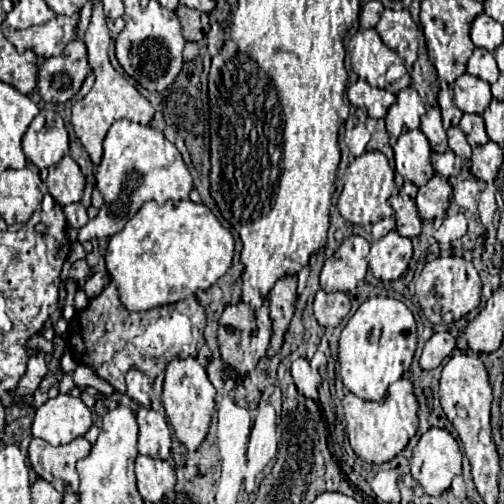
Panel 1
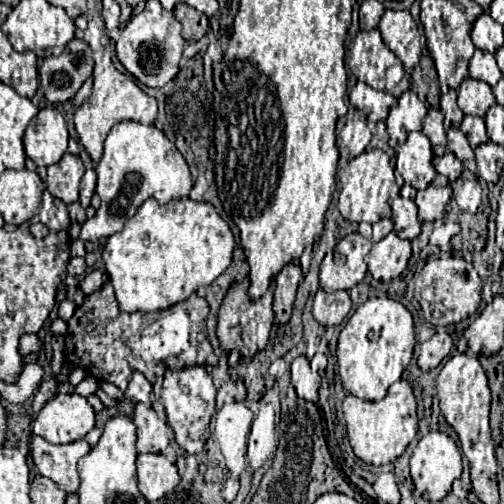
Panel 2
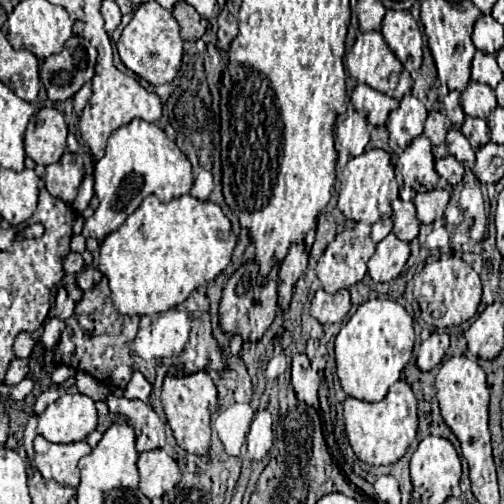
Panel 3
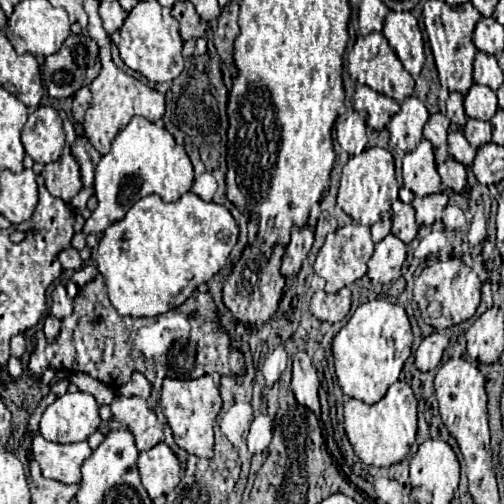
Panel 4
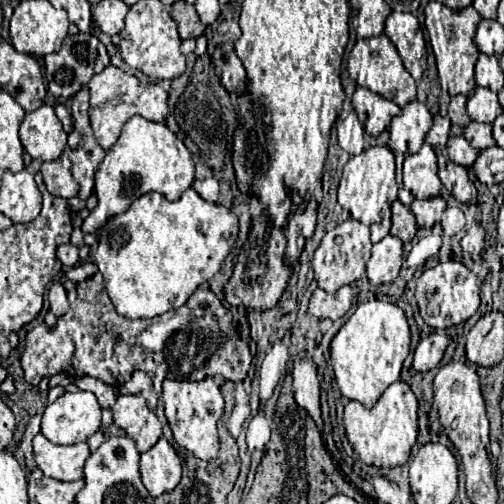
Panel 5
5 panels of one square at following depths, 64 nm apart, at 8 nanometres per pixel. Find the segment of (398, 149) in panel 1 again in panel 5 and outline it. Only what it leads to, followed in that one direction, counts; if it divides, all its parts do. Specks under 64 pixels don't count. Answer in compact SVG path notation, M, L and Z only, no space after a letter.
M422 144L420 152L406 156L404 160L404 188L414 194L414 198L432 198L442 192L438 178L436 154L430 144Z

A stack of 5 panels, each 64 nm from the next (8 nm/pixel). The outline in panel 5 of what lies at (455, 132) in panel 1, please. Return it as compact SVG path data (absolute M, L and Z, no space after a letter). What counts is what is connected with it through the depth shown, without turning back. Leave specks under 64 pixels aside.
M452 136L448 138L448 156L456 164L470 168L478 156L478 150L472 148L464 136Z

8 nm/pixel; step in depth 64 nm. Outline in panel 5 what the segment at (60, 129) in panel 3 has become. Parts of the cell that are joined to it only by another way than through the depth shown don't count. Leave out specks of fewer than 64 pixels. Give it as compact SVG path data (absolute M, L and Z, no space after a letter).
M46 104L26 114L20 126L20 142L24 150L40 162L56 160L66 146L66 138L68 134L62 130L54 108Z

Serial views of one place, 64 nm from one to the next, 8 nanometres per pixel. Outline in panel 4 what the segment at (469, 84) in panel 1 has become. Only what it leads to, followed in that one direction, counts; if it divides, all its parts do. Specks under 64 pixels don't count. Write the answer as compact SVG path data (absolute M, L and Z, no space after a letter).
M472 84L472 88L464 96L464 110L470 118L490 120L494 116L494 112L498 110L496 94L490 88L484 88L480 84Z

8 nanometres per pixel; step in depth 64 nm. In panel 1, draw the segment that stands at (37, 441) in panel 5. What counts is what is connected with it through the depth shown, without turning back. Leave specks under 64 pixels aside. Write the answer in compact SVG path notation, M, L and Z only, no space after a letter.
M32 438L28 448L28 460L34 472L48 480L60 494L78 492L78 472L76 462L90 454L90 442L86 438L76 438L64 446L50 446L40 438Z

